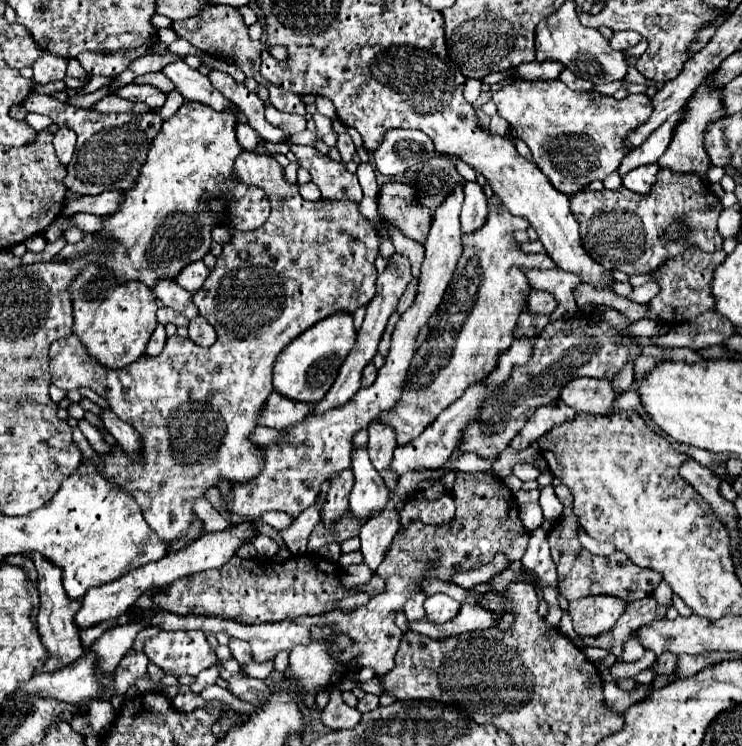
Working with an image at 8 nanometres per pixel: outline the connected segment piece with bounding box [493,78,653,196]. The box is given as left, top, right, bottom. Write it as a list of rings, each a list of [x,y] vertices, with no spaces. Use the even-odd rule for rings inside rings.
[[[517,78],[513,82],[507,82],[499,92],[495,92],[493,102],[497,104],[497,114],[507,114],[505,120],[511,124],[515,138],[523,140],[531,148],[533,162],[539,166],[539,170],[559,192],[567,196],[581,192],[593,180],[605,180],[613,170],[617,170],[623,156],[629,154],[629,146],[625,144],[627,136],[637,126],[645,124],[653,114],[651,100],[645,94],[629,94],[623,100],[615,100],[613,96],[603,96],[595,90],[575,92],[567,88],[561,80],[525,82],[523,78]]]

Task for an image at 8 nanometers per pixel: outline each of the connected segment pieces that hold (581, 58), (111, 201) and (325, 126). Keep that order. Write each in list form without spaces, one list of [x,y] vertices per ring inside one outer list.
[[[565,2],[561,14],[551,14],[547,20],[541,20],[535,30],[535,48],[537,60],[559,60],[579,78],[589,80],[591,84],[603,84],[621,80],[627,72],[627,58],[623,52],[611,50],[609,40],[605,40],[595,28],[585,28],[579,22],[575,2]]]
[[[107,190],[97,196],[81,196],[75,200],[67,200],[63,214],[87,212],[87,214],[95,214],[95,216],[109,216],[119,208],[121,198],[123,198],[121,190]]]
[[[315,112],[315,114],[313,114],[313,120],[315,120],[315,126],[317,126],[317,138],[321,138],[323,134],[327,134],[327,132],[333,130],[333,120],[327,118],[327,116]]]

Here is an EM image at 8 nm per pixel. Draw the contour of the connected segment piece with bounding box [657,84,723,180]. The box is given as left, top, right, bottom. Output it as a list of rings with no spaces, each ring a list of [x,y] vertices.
[[[701,84],[695,94],[689,98],[687,106],[685,106],[685,118],[679,122],[679,126],[675,128],[673,140],[669,144],[669,148],[665,150],[665,154],[657,160],[659,166],[669,166],[673,172],[681,172],[681,174],[701,174],[703,180],[707,180],[707,168],[709,164],[709,156],[703,150],[703,134],[707,130],[707,126],[721,118],[721,90],[711,90],[707,84]]]

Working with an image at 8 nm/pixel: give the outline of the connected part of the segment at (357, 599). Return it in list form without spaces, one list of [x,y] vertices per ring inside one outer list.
[[[347,594],[341,602],[337,602],[337,608],[341,608],[341,610],[351,610],[351,608],[355,608],[355,606],[361,606],[361,604],[365,604],[365,602],[369,602],[369,594]]]

